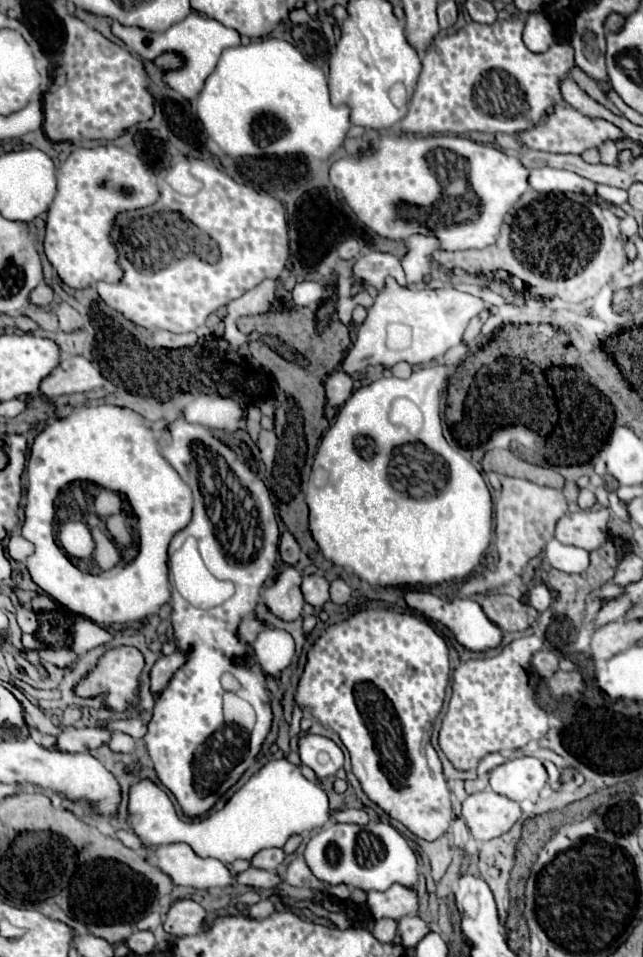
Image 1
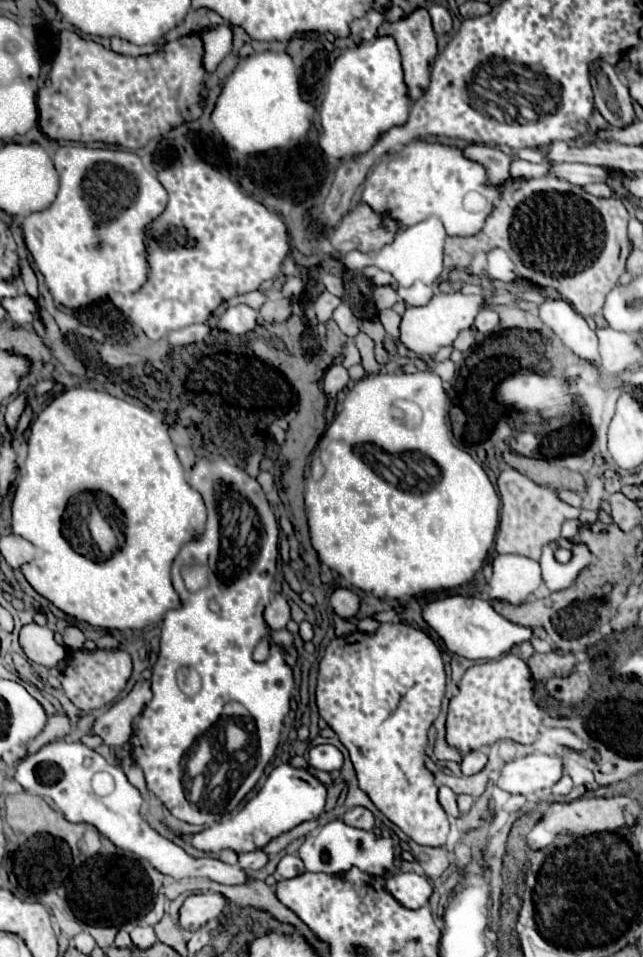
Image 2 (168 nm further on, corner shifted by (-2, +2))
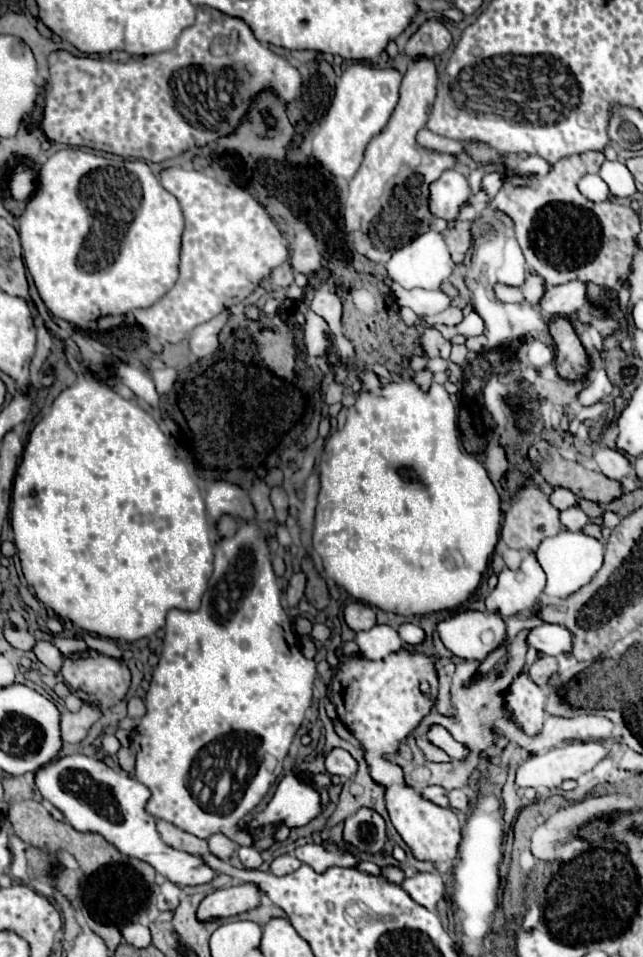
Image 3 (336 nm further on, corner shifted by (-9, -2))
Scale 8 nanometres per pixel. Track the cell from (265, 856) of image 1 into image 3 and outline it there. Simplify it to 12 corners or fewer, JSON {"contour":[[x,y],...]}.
{"contour":[[251,845],[239,847],[245,869],[259,869],[261,853]]}

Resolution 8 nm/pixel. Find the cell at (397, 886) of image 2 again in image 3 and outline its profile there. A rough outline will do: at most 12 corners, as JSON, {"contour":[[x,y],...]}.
{"contour":[[417,873],[401,887],[413,901],[435,911],[445,887],[439,873]]}

